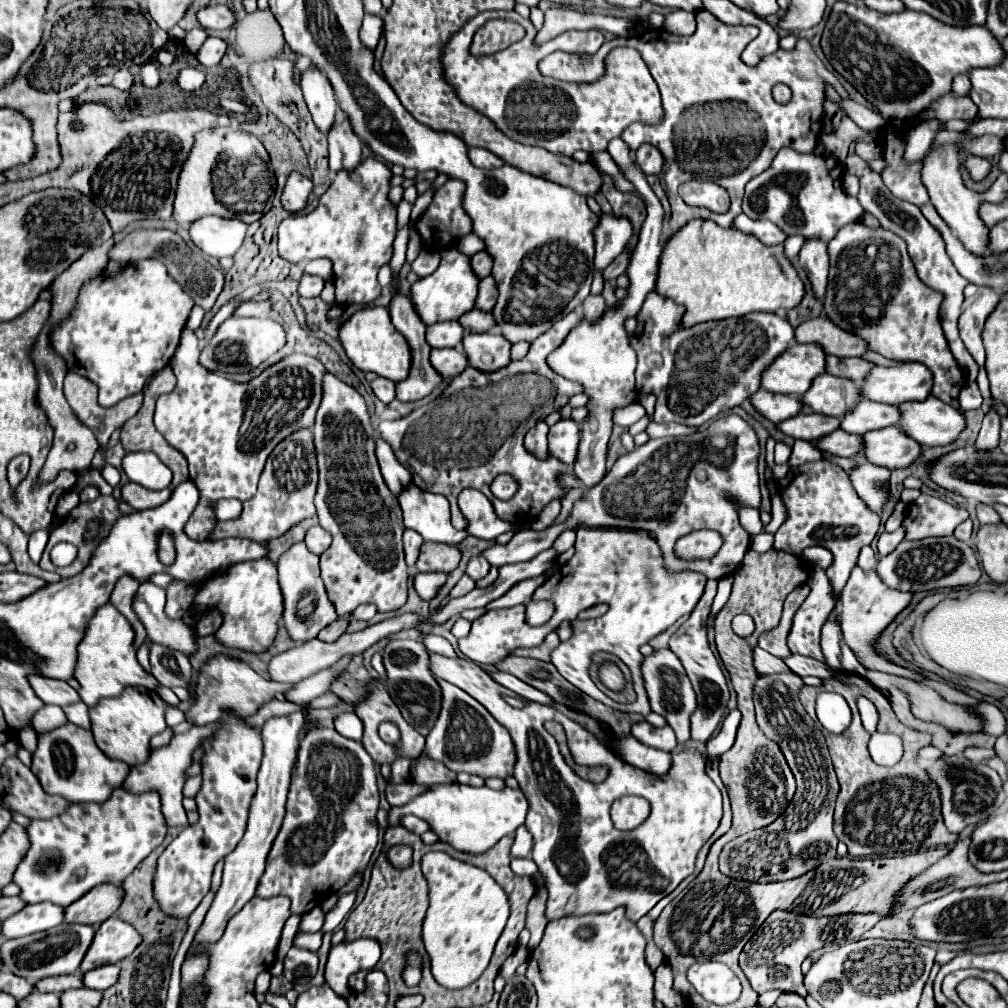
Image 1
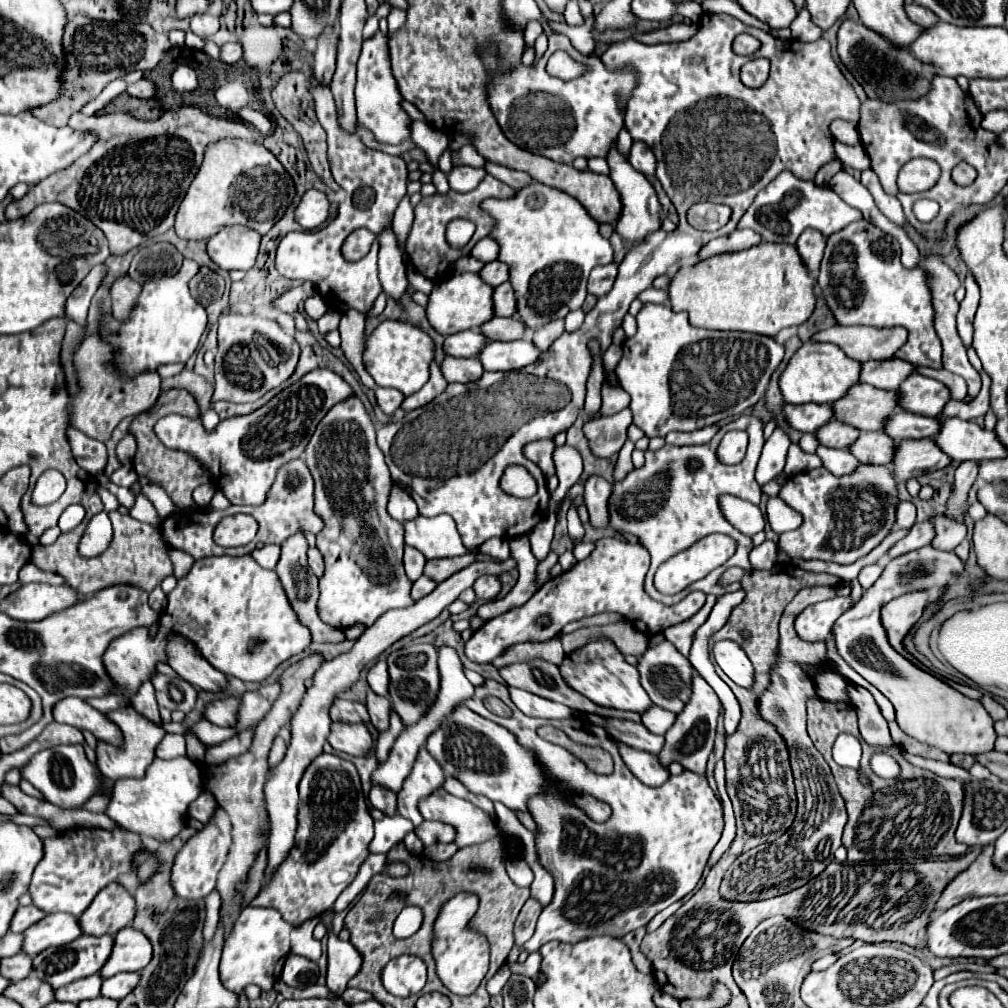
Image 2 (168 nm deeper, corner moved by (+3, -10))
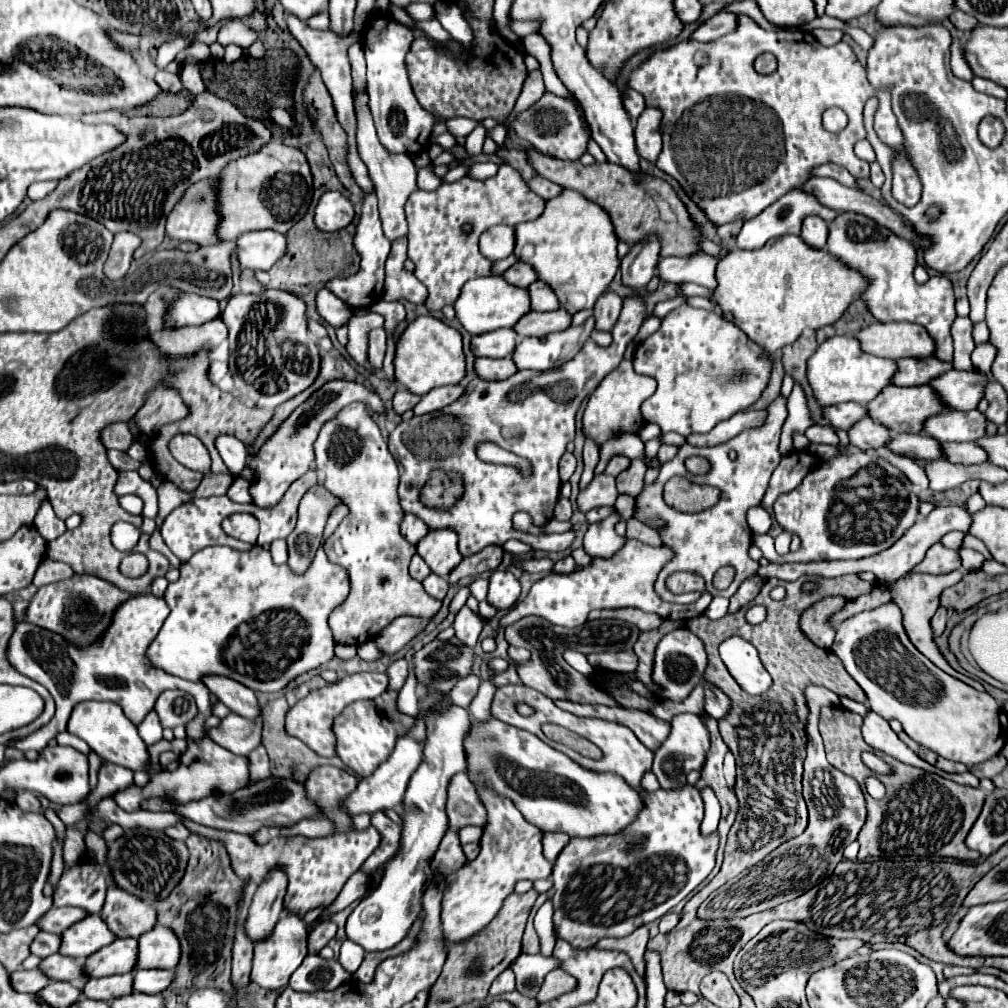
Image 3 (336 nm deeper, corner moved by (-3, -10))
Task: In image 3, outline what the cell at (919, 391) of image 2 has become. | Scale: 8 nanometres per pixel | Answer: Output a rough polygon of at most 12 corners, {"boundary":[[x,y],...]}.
{"boundary":[[950,370],[930,386],[952,410],[974,410],[988,374]]}

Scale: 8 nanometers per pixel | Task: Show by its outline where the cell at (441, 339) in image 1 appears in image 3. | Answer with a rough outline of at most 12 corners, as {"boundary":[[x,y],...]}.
{"boundary":[[510,328],[472,338],[474,356],[506,358],[518,334]]}

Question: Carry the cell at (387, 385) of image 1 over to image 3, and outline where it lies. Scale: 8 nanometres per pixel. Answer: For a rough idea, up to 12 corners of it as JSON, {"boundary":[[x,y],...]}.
{"boundary":[[400,390],[394,396],[396,414],[412,410],[420,396],[408,390]]}

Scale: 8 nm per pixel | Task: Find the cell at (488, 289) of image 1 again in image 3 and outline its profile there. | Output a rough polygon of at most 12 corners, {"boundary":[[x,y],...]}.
{"boundary":[[546,282],[528,286],[536,312],[560,308],[560,300]]}

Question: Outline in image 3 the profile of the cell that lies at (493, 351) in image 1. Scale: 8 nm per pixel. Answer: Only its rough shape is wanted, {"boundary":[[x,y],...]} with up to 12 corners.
{"boundary":[[588,322],[522,338],[518,368],[552,370],[572,360],[594,328]]}

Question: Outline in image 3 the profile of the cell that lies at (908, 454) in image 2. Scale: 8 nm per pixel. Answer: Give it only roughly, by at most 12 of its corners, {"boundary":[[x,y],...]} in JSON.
{"boundary":[[974,442],[942,444],[956,464],[984,464],[988,454]]}

